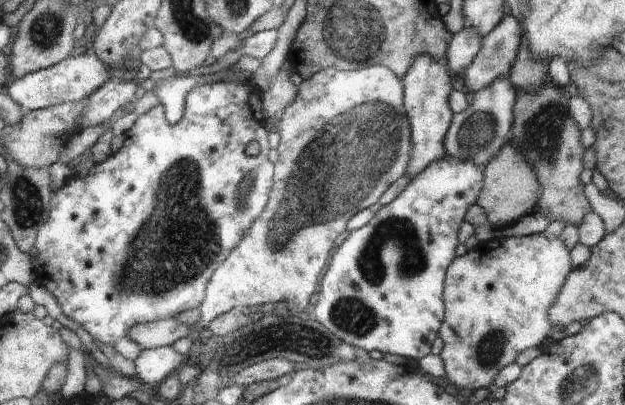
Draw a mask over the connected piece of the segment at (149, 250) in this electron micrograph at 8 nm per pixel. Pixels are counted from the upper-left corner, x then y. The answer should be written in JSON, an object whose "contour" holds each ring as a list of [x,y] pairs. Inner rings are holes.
{"contour":[[[238,79],[197,84],[187,94],[183,117],[177,123],[173,124],[167,118],[161,104],[156,105],[149,113],[136,118],[132,128],[123,134],[124,142],[116,152],[112,151],[108,158],[91,167],[87,175],[71,175],[58,192],[52,193],[49,215],[38,229],[37,253],[32,257],[36,267],[36,284],[45,287],[57,299],[63,315],[77,321],[97,343],[111,345],[128,335],[133,326],[175,317],[185,310],[198,309],[199,303],[203,302],[203,295],[207,293],[207,285],[212,279],[214,269],[229,257],[241,238],[249,233],[251,225],[264,213],[267,197],[273,187],[273,163],[269,163],[267,159],[267,153],[271,153],[267,129],[261,125],[261,121],[255,121],[255,111],[251,103],[259,103],[259,109],[262,109],[262,93],[255,84]],[[251,141],[255,141],[255,145],[251,145],[254,150],[247,155],[245,147]],[[244,181],[250,183],[245,191],[241,191],[239,185]]]}

